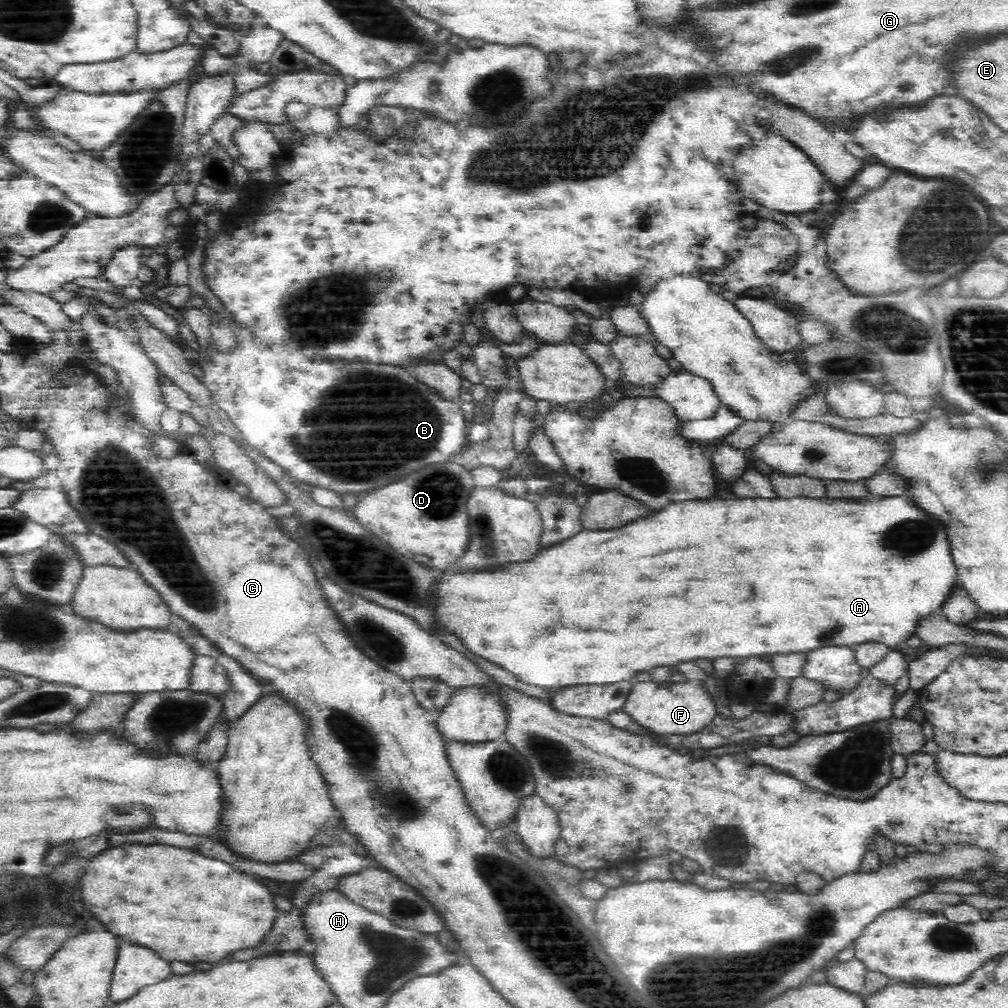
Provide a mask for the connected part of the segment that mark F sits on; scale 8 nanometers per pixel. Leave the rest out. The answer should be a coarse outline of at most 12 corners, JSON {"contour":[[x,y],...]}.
{"contour":[[697,680],[633,682],[622,711],[654,737],[723,710]]}

